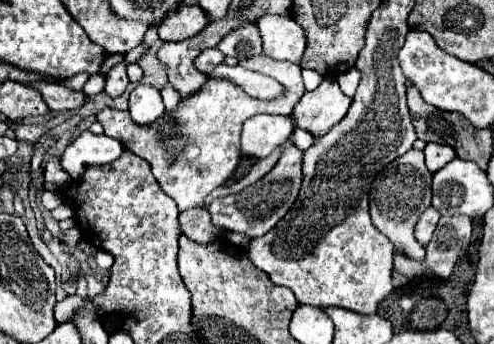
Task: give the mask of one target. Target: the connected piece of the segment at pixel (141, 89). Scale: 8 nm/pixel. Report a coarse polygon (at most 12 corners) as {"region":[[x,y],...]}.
{"region":[[139,84],[129,94],[129,114],[137,124],[163,116],[161,92]]}

